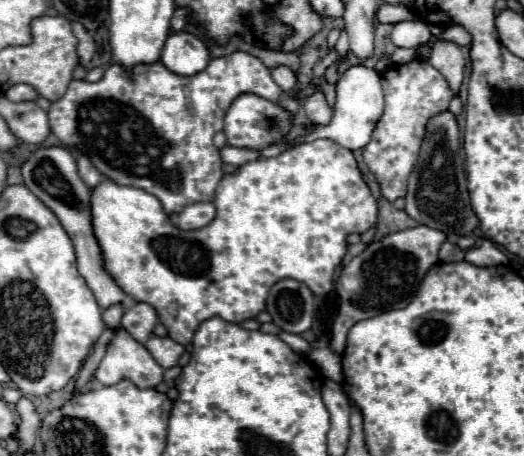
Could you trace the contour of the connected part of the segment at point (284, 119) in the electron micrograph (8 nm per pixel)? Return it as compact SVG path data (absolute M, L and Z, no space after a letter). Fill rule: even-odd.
M240 94L224 116L224 134L230 146L264 150L276 140L286 140L292 128L292 116L280 108L280 104L264 100L256 94Z

